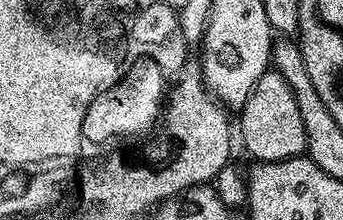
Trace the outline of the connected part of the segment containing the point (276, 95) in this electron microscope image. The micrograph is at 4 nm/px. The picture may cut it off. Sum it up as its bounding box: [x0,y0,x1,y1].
[238,71,307,162]

